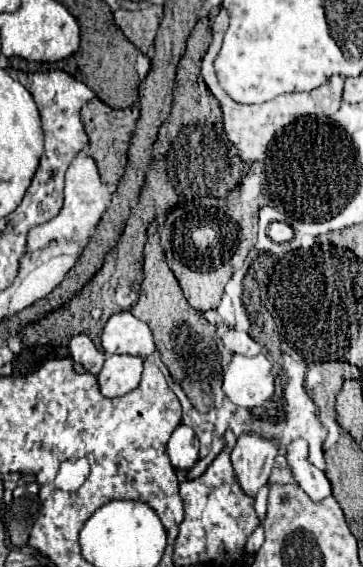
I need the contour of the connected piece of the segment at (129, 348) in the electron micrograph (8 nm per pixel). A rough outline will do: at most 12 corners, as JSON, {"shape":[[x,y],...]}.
{"shape":[[130,312],[106,322],[106,354],[140,356],[156,350],[148,324]]}

